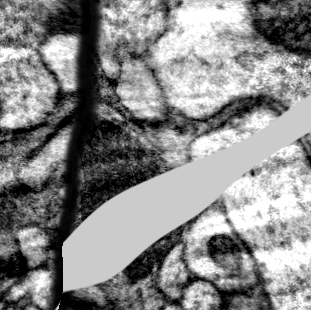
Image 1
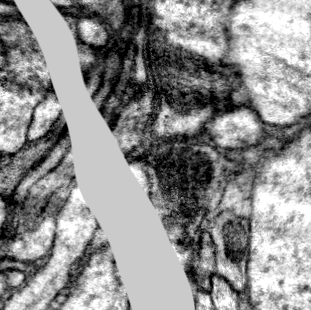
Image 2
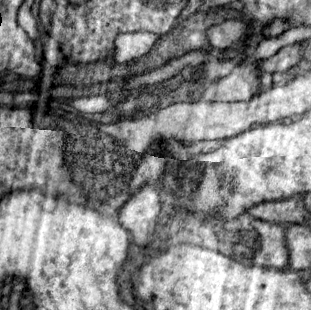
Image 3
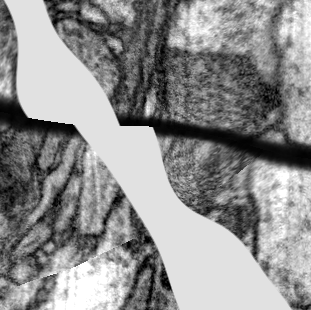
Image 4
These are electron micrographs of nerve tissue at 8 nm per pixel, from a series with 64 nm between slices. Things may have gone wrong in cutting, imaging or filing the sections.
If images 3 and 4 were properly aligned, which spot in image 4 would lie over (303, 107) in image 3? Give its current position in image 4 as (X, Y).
(28, 298)

